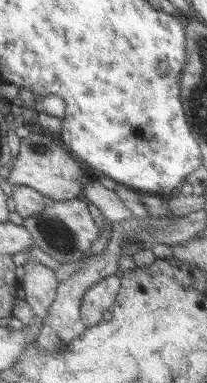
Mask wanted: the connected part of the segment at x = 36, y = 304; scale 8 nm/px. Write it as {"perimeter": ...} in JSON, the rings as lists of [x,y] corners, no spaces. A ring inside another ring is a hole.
{"perimeter":[[[26,261],[22,265],[24,276],[19,286],[24,292],[24,302],[32,309],[32,313],[42,320],[47,316],[50,302],[54,301],[57,280],[53,271],[46,265]]]}

